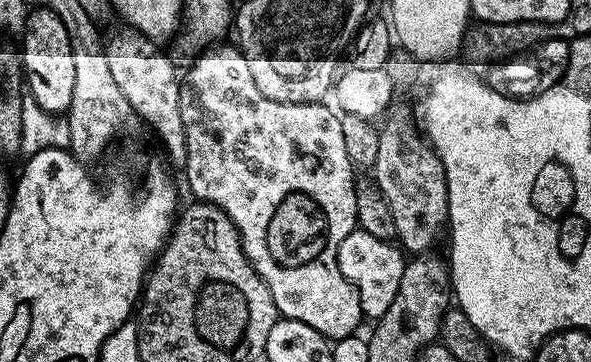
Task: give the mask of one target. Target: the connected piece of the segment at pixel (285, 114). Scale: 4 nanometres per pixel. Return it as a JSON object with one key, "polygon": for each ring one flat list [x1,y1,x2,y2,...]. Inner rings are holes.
{"polygon":[[219,44,211,47,201,55,193,58,194,66,187,73,183,72,180,77,180,119,184,119,184,147,186,148,186,185,194,192,193,196,199,201,206,201,209,205,219,205,221,209,232,219,232,223,238,228,238,234,242,240,242,249,246,252,246,258,250,266,264,279,272,299,276,303,279,314,283,318,292,321,308,323,320,335,331,342,339,341,345,337,355,336,359,332,358,324,364,321,362,308,360,307,360,295,338,266,338,248,340,243,357,226,356,215,356,184,355,166,350,164,348,151,344,151,344,131,342,130,341,116,326,103,276,103,276,99,268,99,260,95,260,87,256,87,252,80,252,70,248,67,248,59,244,59,242,50,233,44]]}

